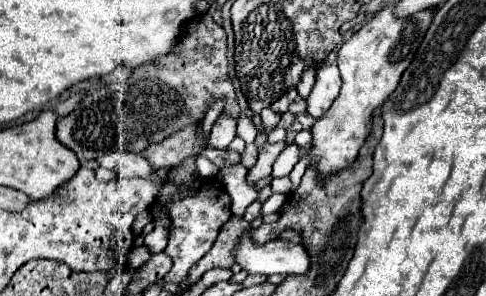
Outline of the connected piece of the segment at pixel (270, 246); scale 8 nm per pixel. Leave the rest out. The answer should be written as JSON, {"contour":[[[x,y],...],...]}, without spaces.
{"contour":[[[261,214],[251,222],[248,233],[242,235],[236,247],[236,263],[248,273],[280,273],[280,275],[304,275],[310,269],[310,257],[302,245],[274,239],[266,245],[254,245],[250,233],[263,222]]]}

